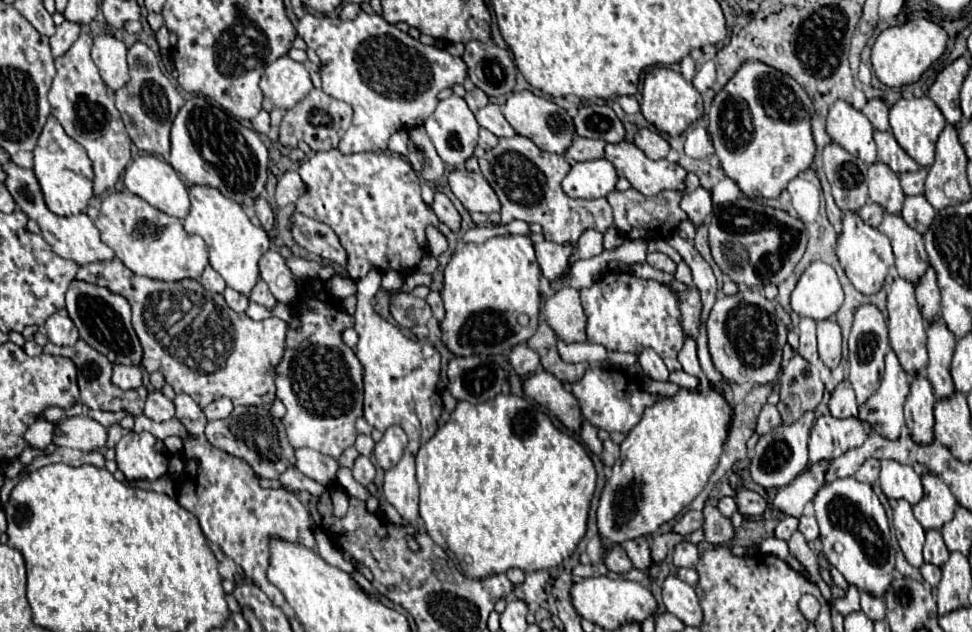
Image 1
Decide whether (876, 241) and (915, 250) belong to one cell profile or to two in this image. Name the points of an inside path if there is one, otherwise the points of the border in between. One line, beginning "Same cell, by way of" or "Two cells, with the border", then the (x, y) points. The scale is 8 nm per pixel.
Two cells, with the border (879, 228), (879, 231), (887, 235), (889, 241), (891, 242), (894, 255), (893, 269)

